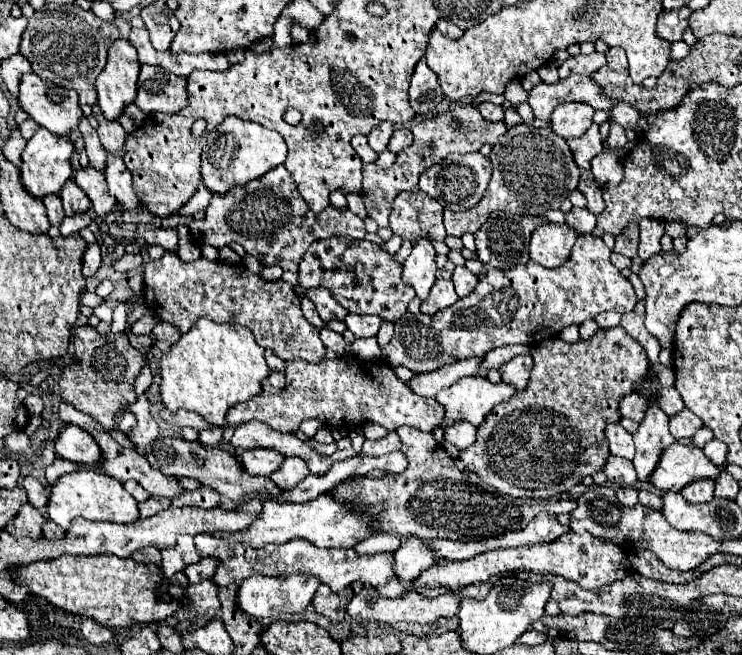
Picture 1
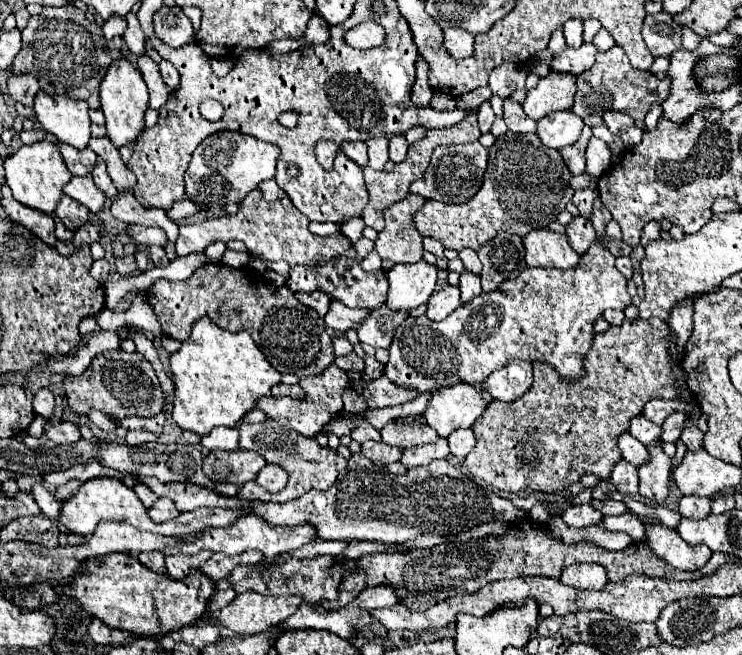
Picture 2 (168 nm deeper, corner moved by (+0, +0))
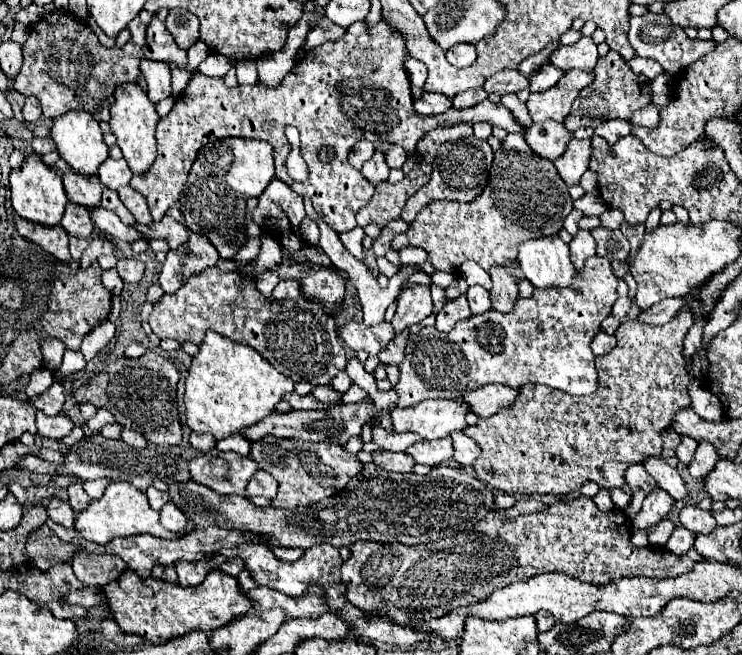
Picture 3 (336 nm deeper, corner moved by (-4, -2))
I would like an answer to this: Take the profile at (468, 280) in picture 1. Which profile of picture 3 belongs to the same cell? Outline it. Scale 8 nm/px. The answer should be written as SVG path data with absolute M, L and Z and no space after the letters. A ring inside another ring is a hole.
M469 286L469 290L467 290L465 296L469 300L469 306L471 306L473 314L485 314L485 312L493 310L489 292L483 286Z

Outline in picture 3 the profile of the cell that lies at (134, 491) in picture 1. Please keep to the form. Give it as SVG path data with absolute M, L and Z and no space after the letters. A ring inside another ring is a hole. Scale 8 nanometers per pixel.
M149 486L145 494L147 494L147 498L149 498L151 508L153 508L153 510L157 510L157 512L159 512L159 510L161 510L161 508L163 508L167 502L169 502L169 494L167 494L167 492L157 490L155 486Z

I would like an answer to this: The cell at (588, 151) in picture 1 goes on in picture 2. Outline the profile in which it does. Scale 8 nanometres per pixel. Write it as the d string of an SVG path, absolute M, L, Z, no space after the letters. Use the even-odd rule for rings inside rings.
M585 126L581 138L579 138L575 144L565 146L565 148L561 150L561 156L563 156L563 160L567 162L567 166L569 166L569 170L571 170L573 176L583 174L585 168L587 168L587 162L585 162L585 150L587 150L587 144L589 144L589 138L591 138L591 136L593 136L591 128Z

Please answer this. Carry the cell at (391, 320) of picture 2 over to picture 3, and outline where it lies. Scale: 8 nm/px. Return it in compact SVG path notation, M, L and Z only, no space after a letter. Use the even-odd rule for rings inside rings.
M409 332L403 334L395 334L395 338L391 340L391 344L379 354L381 364L391 364L391 366L399 366L405 358L405 344L407 344Z

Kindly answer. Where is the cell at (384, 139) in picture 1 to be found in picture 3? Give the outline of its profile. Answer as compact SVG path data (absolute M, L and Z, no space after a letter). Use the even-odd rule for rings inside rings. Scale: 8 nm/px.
M375 152L375 154L363 164L361 172L363 172L363 176L365 176L373 186L385 182L387 176L389 176L389 168L387 168L387 164L385 164L385 160L383 160L383 152Z

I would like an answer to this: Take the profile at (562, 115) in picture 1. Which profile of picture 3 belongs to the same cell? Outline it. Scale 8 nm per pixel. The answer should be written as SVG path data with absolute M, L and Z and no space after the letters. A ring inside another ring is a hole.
M553 120L533 124L525 132L525 142L533 150L533 154L551 162L565 152L565 146L569 140L571 140L571 134L563 128L563 124Z

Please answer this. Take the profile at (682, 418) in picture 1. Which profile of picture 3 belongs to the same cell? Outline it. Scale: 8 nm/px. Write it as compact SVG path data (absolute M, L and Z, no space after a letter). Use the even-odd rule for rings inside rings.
M699 444L695 456L689 464L689 474L697 480L705 480L717 462L719 462L719 456L717 456L715 448L711 448L711 444Z

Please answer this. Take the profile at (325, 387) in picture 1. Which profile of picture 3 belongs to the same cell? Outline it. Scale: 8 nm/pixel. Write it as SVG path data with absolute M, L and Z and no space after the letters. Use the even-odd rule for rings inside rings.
M329 386L313 388L313 394L315 394L317 400L321 400L321 402L325 402L325 404L329 404L329 402L339 402L339 400L341 400L341 396L339 396L335 390L331 390Z

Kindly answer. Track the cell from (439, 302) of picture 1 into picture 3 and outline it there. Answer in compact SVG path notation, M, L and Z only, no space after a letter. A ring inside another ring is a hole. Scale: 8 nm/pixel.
M459 296L455 300L449 300L441 312L437 314L437 324L435 328L441 330L441 332L451 332L453 326L461 320L467 320L471 316L471 310L467 306L467 298L465 296Z

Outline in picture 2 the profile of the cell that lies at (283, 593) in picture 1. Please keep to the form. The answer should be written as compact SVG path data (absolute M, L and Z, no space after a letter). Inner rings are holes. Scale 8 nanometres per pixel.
M247 590L243 594L237 594L233 602L219 612L219 622L237 634L259 634L265 632L269 626L285 622L291 614L295 614L301 602L303 602L301 596L265 596L255 590Z

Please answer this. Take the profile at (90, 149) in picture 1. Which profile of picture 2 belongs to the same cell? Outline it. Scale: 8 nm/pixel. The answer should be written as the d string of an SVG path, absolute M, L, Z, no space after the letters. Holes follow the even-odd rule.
M97 158L97 164L95 164L95 168L93 168L93 180L95 180L95 184L97 184L97 188L101 188L103 192L105 192L105 196L107 198L115 198L115 194L117 194L117 188L115 188L115 184L113 184L113 180L109 178L109 174L107 174L107 166L105 166L105 162L103 162L103 158Z

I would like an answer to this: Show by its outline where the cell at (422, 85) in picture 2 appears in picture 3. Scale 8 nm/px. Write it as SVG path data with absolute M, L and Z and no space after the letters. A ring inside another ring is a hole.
M405 60L405 72L409 74L409 82L411 82L411 96L417 100L423 94L423 84L427 80L427 66L419 64L419 60Z

